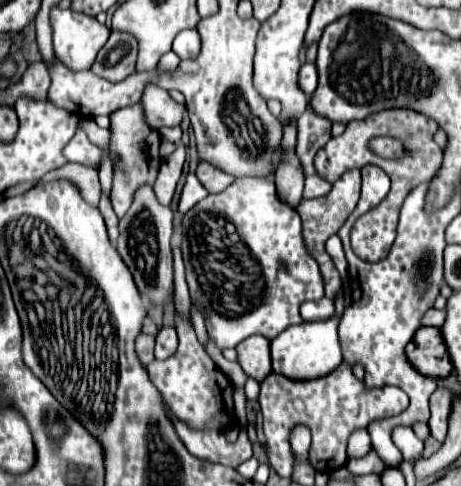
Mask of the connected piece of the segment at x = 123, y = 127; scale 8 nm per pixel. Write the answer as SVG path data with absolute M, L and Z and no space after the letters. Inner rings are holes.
M140 103L118 109L114 113L120 113L116 119L110 117L110 153L116 153L118 159L114 161L114 179L112 179L112 207L116 211L118 217L124 217L128 207L134 201L134 193L136 189L144 187L144 185L154 185L158 173L160 173L160 165L162 165L162 157L160 157L160 133L156 129L152 129L146 123L146 113L142 109ZM152 153L152 157L150 157Z

